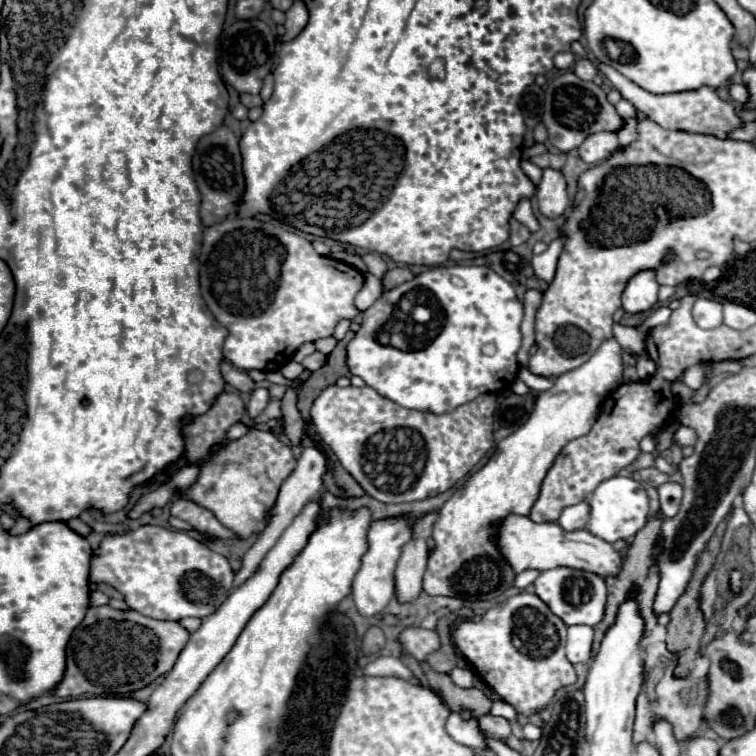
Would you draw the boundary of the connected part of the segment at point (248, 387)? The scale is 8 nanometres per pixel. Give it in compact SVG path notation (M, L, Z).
M223 361L223 363L221 363L221 375L223 375L223 379L225 379L231 387L235 387L237 391L253 391L253 389L255 389L253 379L251 379L245 371L233 367L229 361Z

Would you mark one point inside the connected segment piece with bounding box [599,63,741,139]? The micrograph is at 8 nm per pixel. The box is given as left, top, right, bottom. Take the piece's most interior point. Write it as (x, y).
(701, 111)

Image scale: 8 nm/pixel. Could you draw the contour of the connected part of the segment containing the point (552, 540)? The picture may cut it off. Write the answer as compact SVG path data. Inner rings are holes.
M509 515L499 529L499 547L511 567L521 573L525 569L547 571L553 567L571 567L595 573L599 577L613 577L621 571L621 555L613 549L611 543L591 535L587 529L565 531L559 523L535 523L529 517Z

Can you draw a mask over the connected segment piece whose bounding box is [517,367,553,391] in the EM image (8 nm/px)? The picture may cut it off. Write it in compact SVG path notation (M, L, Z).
M527 367L519 369L517 377L519 377L531 391L547 391L547 389L553 385L551 379L547 379L547 377L537 377L537 375L533 375Z

